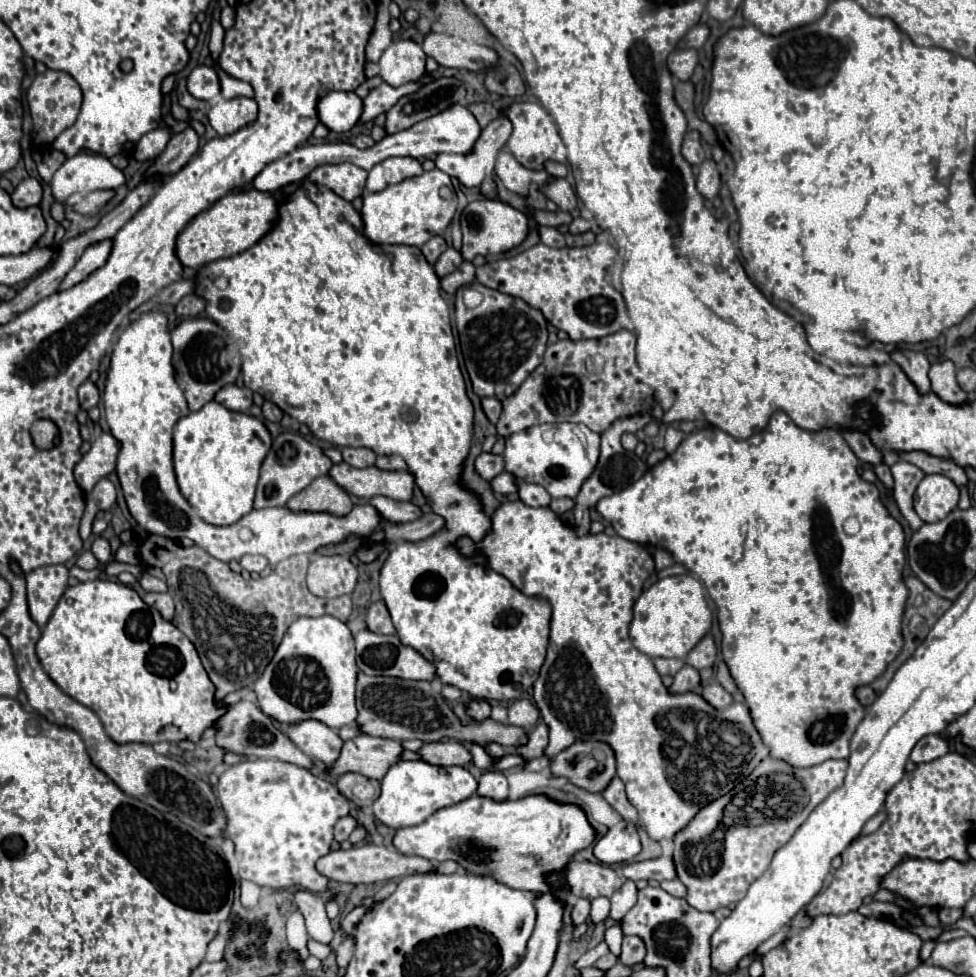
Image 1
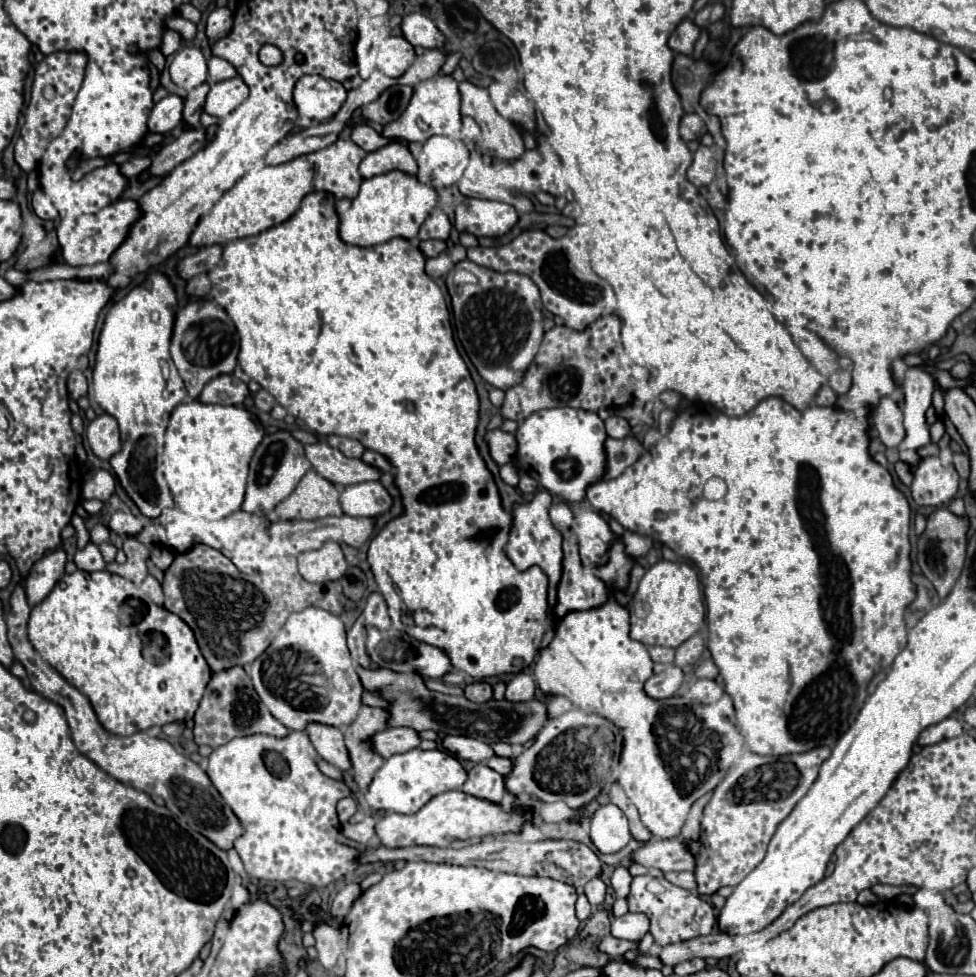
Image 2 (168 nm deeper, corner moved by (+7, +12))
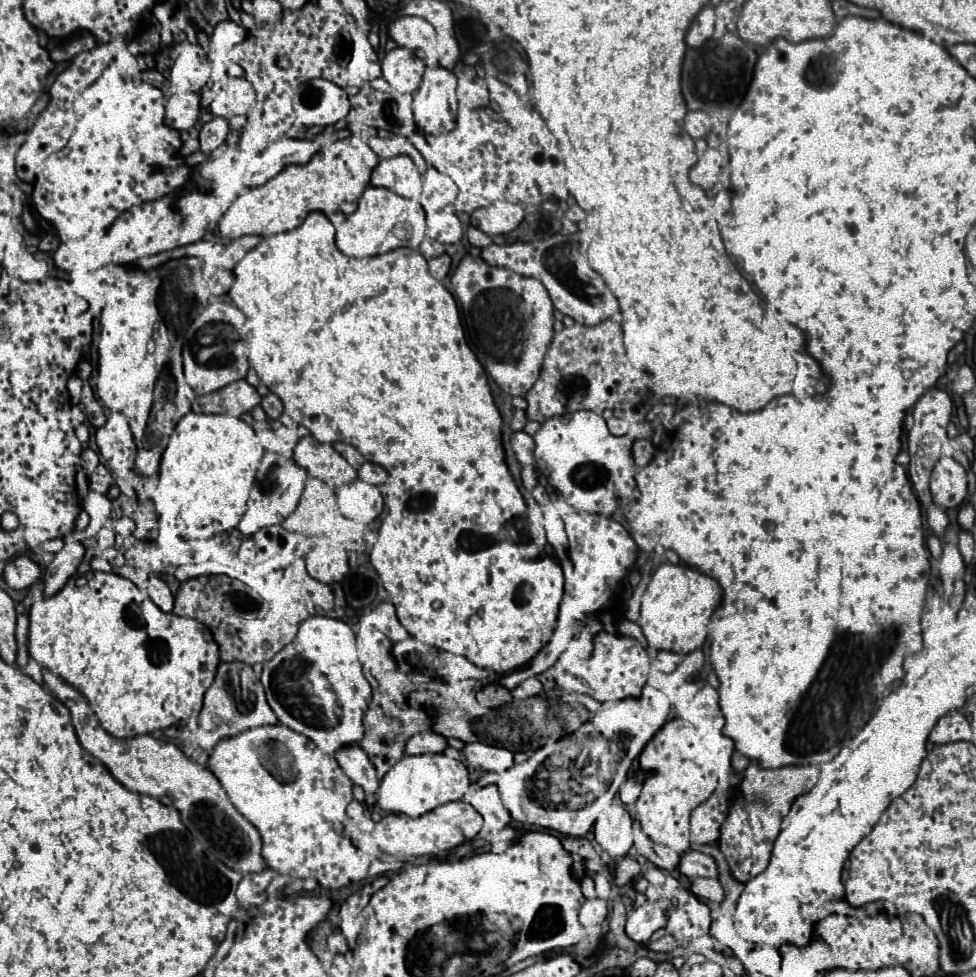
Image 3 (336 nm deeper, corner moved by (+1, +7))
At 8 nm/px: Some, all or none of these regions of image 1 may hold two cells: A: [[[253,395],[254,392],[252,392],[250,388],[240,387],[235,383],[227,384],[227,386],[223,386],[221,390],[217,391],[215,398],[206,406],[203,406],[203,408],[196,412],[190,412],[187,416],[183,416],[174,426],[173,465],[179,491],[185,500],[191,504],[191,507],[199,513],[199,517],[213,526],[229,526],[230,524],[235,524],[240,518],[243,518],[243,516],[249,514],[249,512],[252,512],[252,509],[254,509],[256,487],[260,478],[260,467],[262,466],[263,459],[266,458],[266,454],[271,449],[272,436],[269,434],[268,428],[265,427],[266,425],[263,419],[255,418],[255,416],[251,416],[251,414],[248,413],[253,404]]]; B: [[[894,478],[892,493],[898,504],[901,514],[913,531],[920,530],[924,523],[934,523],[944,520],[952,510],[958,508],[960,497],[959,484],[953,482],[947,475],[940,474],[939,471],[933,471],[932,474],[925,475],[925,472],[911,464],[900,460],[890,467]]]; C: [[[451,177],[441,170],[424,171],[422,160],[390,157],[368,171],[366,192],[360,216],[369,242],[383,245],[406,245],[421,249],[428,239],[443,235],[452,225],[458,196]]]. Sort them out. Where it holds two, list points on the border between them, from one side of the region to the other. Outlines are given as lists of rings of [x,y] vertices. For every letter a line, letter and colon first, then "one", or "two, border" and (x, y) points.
A: two, border (214, 399), (228, 409), (247, 413)
B: two, border (925, 475), (916, 486), (913, 495), (913, 509), (923, 523)
C: two, border (424, 173), (406, 177), (396, 183), (387, 185), (380, 191), (366, 192)

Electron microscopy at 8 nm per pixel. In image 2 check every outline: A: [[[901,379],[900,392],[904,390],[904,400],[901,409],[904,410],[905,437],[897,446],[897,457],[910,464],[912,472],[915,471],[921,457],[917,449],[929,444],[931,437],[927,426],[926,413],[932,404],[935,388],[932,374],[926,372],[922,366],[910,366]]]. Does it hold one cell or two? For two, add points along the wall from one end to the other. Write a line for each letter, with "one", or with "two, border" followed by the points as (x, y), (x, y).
A: one

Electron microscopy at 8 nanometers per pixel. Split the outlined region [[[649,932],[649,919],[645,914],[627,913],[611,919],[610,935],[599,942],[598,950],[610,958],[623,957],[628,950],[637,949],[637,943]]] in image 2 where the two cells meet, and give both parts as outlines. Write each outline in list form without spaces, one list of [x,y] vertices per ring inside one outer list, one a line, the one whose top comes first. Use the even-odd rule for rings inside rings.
[[[627,913],[611,919],[610,935],[629,942],[639,942],[649,932],[649,919],[645,914]]]
[[[612,935],[605,936],[601,942],[599,942],[598,950],[605,955],[608,955],[610,958],[615,958],[616,960],[619,957],[623,957],[623,954],[628,950],[637,949],[637,942],[629,942],[619,938],[614,938]]]

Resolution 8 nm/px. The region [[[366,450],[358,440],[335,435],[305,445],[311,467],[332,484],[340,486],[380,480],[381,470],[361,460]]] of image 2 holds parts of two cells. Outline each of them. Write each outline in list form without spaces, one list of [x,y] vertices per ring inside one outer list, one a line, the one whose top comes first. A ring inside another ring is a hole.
[[[331,435],[323,438],[323,440],[332,446],[332,448],[340,450],[341,454],[344,454],[347,458],[361,458],[364,455],[364,451],[367,450],[358,440],[346,438],[345,436]]]
[[[323,439],[305,445],[305,454],[317,474],[334,485],[350,486],[360,482],[379,481],[381,478],[381,470],[369,466],[361,458],[347,458]]]

